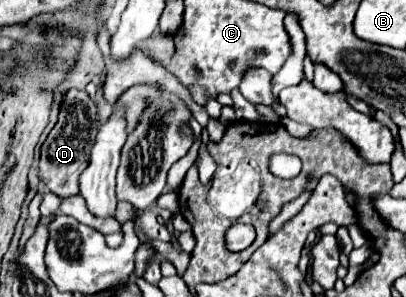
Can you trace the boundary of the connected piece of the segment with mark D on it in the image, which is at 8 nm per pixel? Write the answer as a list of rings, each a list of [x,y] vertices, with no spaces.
[[[68,89],[60,105],[58,123],[46,137],[42,145],[42,157],[40,157],[40,179],[58,197],[70,197],[78,193],[78,177],[84,171],[84,167],[88,167],[88,155],[92,147],[88,143],[94,143],[98,129],[100,123],[98,123],[94,99],[86,91]]]

